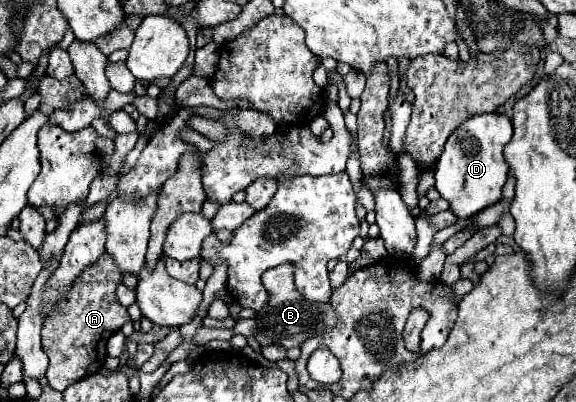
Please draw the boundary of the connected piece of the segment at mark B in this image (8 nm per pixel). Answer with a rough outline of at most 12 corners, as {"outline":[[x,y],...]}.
{"outline":[[293,266],[263,274],[273,294],[233,334],[261,346],[301,346],[337,324],[331,304],[305,300]]}

